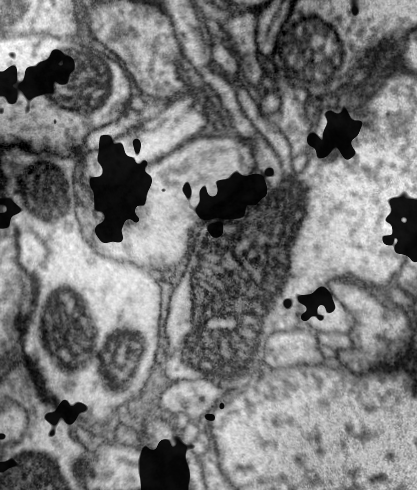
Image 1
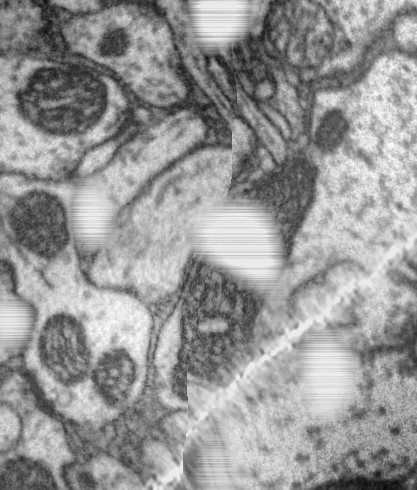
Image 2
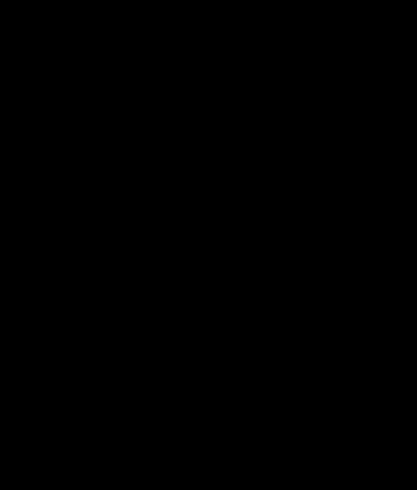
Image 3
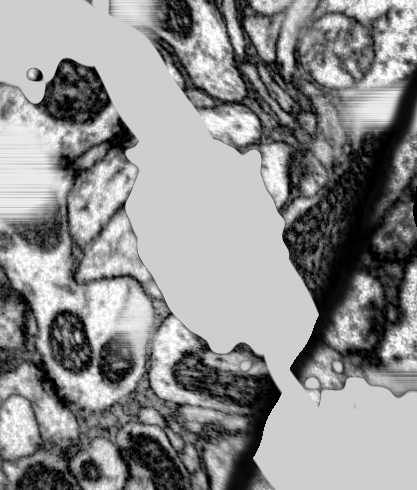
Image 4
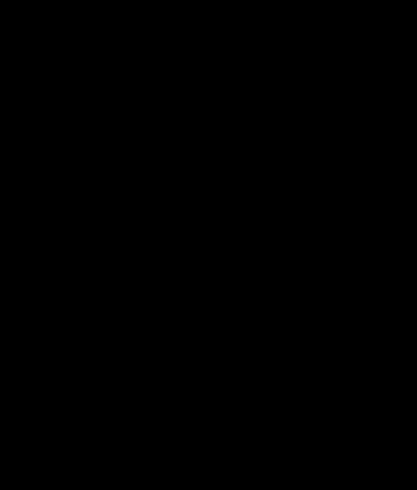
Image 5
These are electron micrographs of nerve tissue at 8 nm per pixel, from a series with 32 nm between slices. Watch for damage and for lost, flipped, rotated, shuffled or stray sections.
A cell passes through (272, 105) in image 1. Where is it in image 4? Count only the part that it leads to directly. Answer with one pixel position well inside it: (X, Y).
(307, 119)

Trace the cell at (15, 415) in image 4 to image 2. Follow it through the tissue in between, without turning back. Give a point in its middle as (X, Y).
(2, 431)

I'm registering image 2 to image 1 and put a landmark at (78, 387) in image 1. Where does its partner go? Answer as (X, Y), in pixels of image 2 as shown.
(74, 401)

